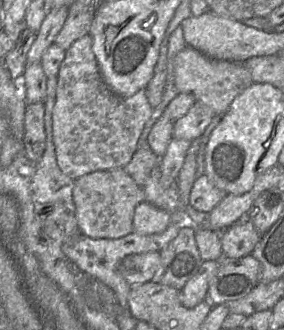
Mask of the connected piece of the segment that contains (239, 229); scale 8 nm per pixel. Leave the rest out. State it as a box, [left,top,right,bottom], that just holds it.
[221,218,261,258]

